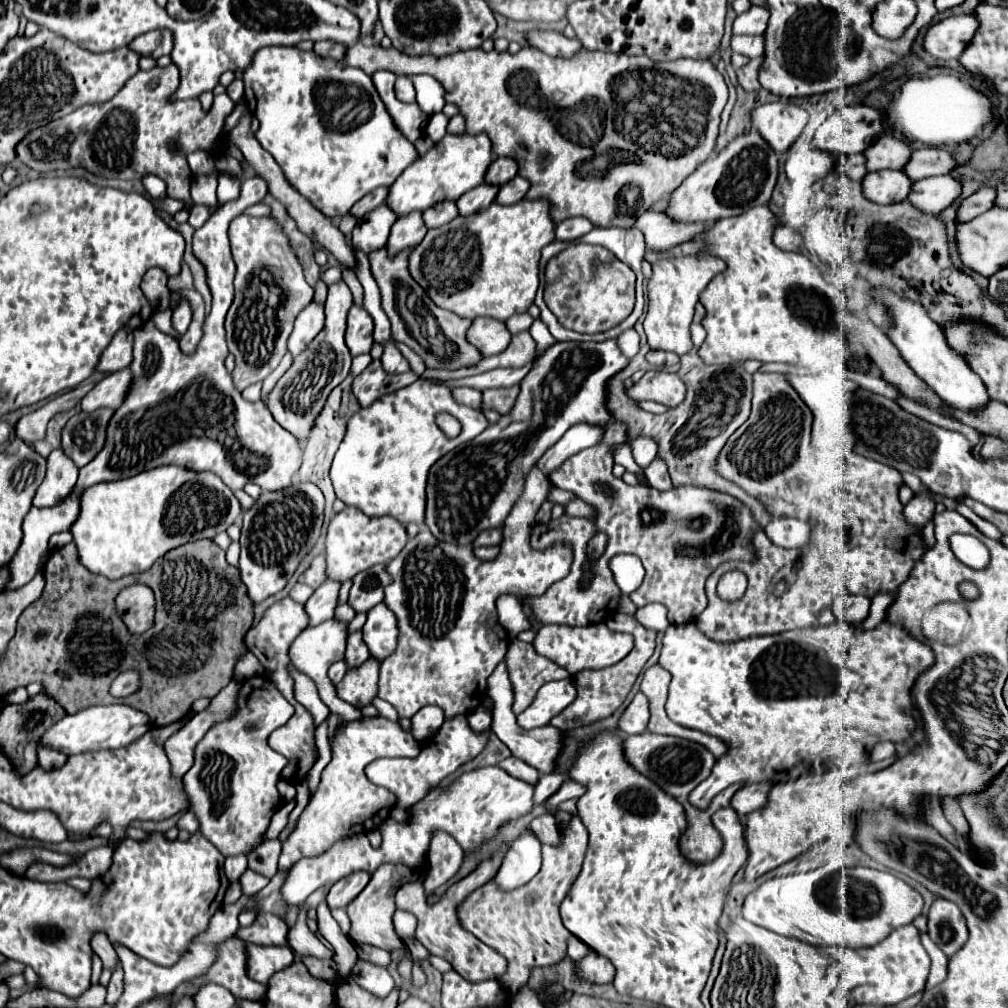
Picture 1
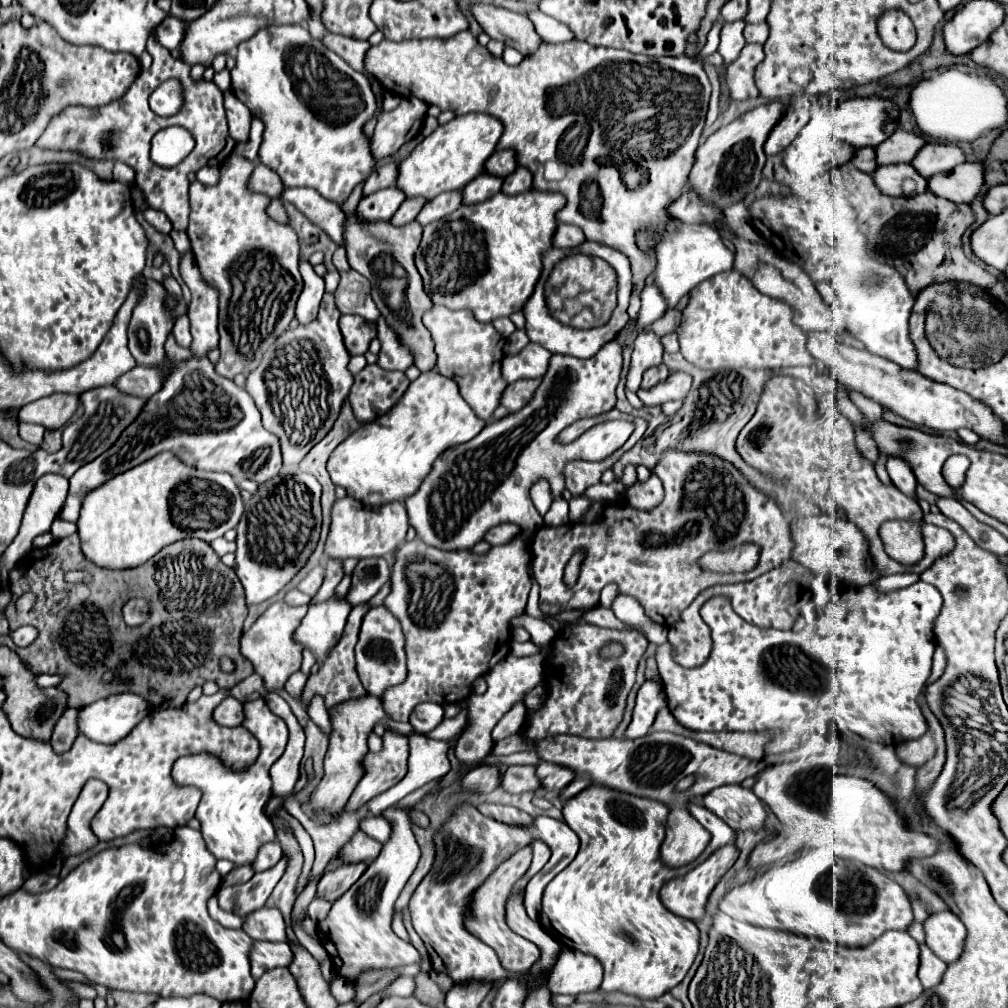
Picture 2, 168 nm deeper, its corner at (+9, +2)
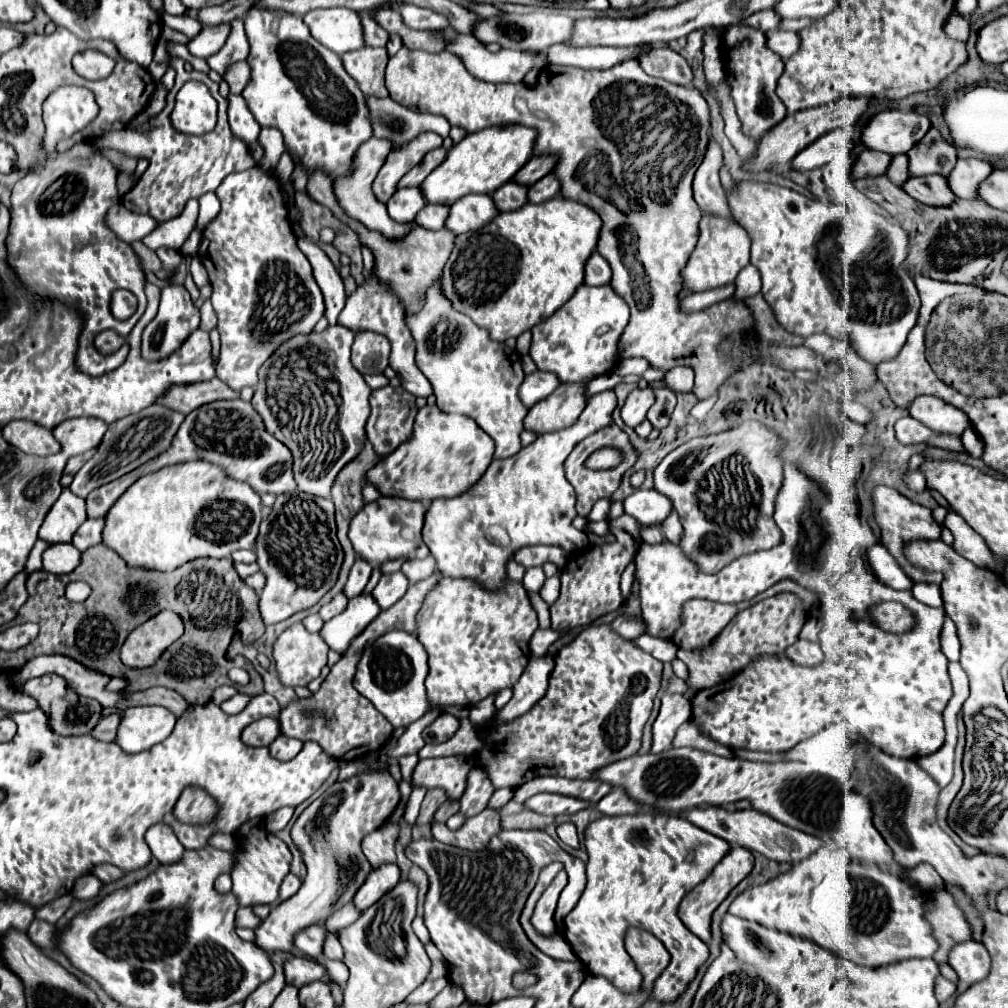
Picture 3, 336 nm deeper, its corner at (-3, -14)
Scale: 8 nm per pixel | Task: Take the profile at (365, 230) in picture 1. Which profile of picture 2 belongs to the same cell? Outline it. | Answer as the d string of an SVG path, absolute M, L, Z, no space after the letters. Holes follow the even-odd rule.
M396 186L388 190L380 190L360 200L356 216L360 222L376 222L376 220L388 222L396 214L402 202L404 202L404 194Z

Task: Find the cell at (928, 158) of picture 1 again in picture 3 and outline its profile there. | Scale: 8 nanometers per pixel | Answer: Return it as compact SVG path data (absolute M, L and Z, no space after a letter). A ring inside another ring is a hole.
M978 158L958 160L948 176L948 184L958 198L978 198L978 186L992 174L992 164Z

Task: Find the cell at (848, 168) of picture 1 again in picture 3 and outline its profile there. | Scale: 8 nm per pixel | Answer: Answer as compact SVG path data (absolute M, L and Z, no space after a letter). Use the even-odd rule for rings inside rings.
M898 154L898 156L894 156L892 158L892 164L890 164L890 168L888 168L888 178L894 182L894 184L904 184L908 178L910 178L910 174L908 174L908 156L906 154Z

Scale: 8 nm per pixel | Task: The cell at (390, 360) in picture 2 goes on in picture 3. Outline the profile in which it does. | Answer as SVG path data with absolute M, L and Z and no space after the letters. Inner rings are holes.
M374 272L370 274L370 278L356 288L356 292L352 296L348 296L344 310L340 312L338 324L348 326L352 332L362 332L362 330L372 330L378 334L384 334L390 344L392 344L392 358L390 358L390 366L396 370L400 384L404 390L408 390L414 396L422 396L428 398L432 394L432 384L428 384L426 376L416 368L414 362L414 340L412 334L408 332L406 324L404 324L404 304L402 300L392 292L390 284L386 284L384 280L380 280Z

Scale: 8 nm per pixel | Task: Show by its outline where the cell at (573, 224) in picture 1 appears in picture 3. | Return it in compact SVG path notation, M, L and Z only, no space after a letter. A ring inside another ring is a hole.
M592 254L590 260L586 262L586 278L584 284L588 286L604 286L608 284L612 278L612 270L608 266L608 262L600 256L600 254Z

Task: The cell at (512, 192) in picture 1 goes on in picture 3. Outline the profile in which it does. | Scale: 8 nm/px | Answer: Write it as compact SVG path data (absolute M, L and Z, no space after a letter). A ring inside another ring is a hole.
M548 174L548 176L544 176L544 180L540 180L538 184L532 186L532 196L528 196L528 198L530 198L530 202L540 204L540 202L552 200L556 196L560 196L560 180L556 174Z

